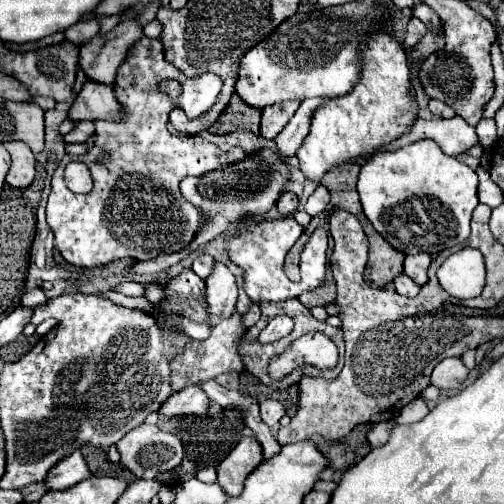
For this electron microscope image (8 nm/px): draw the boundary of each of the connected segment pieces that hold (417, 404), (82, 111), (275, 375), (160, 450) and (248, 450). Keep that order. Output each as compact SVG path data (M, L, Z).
M416 398L416 400L412 400L408 406L402 408L402 412L400 412L400 416L396 418L396 422L398 422L398 424L412 424L412 422L422 420L428 412L430 412L430 410L428 410L426 402L424 402L422 398Z
M86 82L80 94L76 96L68 118L74 122L82 120L120 120L122 108L114 96L114 88L98 82Z
M320 332L304 334L284 350L282 356L276 356L268 366L268 376L278 382L292 374L300 366L316 366L320 370L330 370L338 362L338 350L334 342Z
M140 424L116 442L122 464L136 478L156 478L182 462L182 442L158 426Z
M252 436L242 438L218 466L218 484L222 486L226 496L240 496L244 480L260 462L262 446L258 444L258 440Z

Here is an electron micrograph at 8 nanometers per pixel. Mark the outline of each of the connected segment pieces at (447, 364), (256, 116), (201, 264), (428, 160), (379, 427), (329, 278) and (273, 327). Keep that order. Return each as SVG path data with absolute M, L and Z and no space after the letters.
M446 358L440 362L440 366L434 368L430 384L440 390L458 390L460 386L464 386L468 374L470 370L462 364L460 358Z
M236 94L230 98L228 106L224 108L224 114L214 122L214 126L208 130L210 134L224 134L230 130L248 130L248 132L258 132L260 126L260 110L246 106Z
M202 254L202 256L198 256L198 258L194 260L192 270L194 270L202 280L206 280L208 274L212 272L212 266L214 266L214 258L208 256L208 254Z
M420 140L396 152L376 152L358 176L360 202L376 232L402 254L428 252L432 258L470 236L470 218L478 206L476 188L476 172L446 156L434 140Z
M380 422L380 424L374 424L374 428L368 432L368 444L372 448L378 448L378 446L384 446L390 438L390 428L392 428L392 422Z
M329 268L326 272L325 281L318 290L312 290L312 292L306 292L306 294L300 294L300 296L298 296L298 300L300 300L306 308L332 304L334 298L336 298L336 285L333 279L333 274Z
M286 318L286 322L270 322L262 334L260 334L260 342L274 342L274 340L280 340L284 338L288 332L292 330L292 320Z

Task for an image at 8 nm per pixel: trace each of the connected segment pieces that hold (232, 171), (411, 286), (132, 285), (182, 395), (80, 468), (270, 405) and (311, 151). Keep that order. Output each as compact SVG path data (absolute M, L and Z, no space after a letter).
M260 150L258 154L250 154L244 162L238 162L236 166L228 166L224 170L216 170L212 174L204 176L188 176L180 184L180 192L188 202L194 206L202 208L208 214L208 222L202 226L202 230L196 234L194 242L178 252L178 254L168 254L168 256L158 256L156 260L146 260L146 262L134 262L130 266L130 276L134 274L156 274L162 272L174 264L178 264L182 258L186 258L192 250L198 246L214 240L218 234L222 234L230 224L234 226L244 214L254 214L262 216L266 214L278 200L282 186L288 182L288 166L282 164L282 158L276 150Z
M400 274L398 278L394 278L394 288L398 294L402 294L406 298L412 298L420 292L420 286L414 280L410 280L406 274Z
M124 282L120 284L118 292L124 292L126 296L144 296L148 284L138 284L138 282Z
M186 386L184 390L170 394L168 400L158 410L158 414L166 418L188 416L188 414L202 416L206 412L208 412L208 396L204 394L204 390L200 390L200 386Z
M74 450L68 458L58 462L46 476L44 484L48 484L50 490L66 490L74 486L76 482L82 482L84 478L90 478L88 466L80 454L80 450Z
M264 400L260 402L260 418L266 426L274 426L286 414L284 406L278 400Z
M376 34L364 50L360 50L360 82L344 96L330 98L312 114L310 132L296 152L300 170L308 180L322 180L322 176L344 162L352 162L364 154L400 138L418 118L418 106L410 100L410 66L402 44L388 34Z

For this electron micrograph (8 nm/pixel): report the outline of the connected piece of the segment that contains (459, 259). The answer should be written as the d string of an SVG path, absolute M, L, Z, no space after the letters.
M462 248L438 268L440 286L456 298L476 298L484 288L484 258L476 248Z

